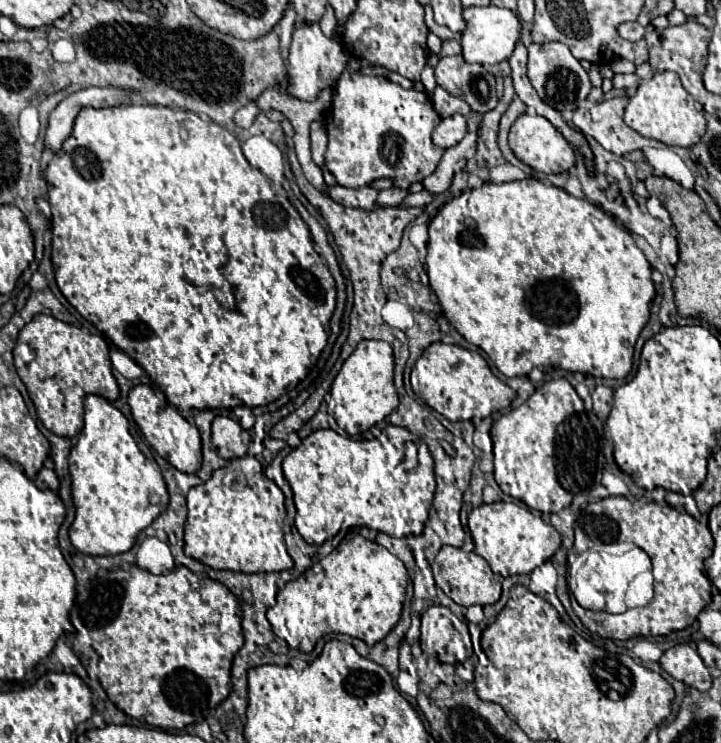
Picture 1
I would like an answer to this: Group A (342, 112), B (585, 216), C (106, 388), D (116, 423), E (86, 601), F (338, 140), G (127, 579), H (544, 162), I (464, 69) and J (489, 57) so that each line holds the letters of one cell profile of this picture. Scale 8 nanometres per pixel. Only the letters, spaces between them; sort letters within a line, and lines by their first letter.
A F
B
C
D
E G
H
I
J

